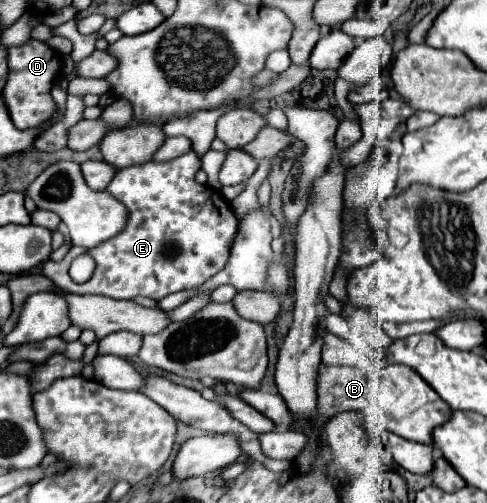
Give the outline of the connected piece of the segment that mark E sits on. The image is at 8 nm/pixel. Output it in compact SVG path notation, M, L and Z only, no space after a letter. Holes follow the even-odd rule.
M194 152L170 162L146 162L118 170L106 190L128 208L124 232L90 250L72 246L62 262L44 262L42 274L74 294L102 294L124 300L136 296L162 300L172 292L204 284L224 268L238 222L218 190L194 180L198 170L200 158ZM80 254L90 254L96 262L94 276L84 284L72 282L68 274L70 262Z

